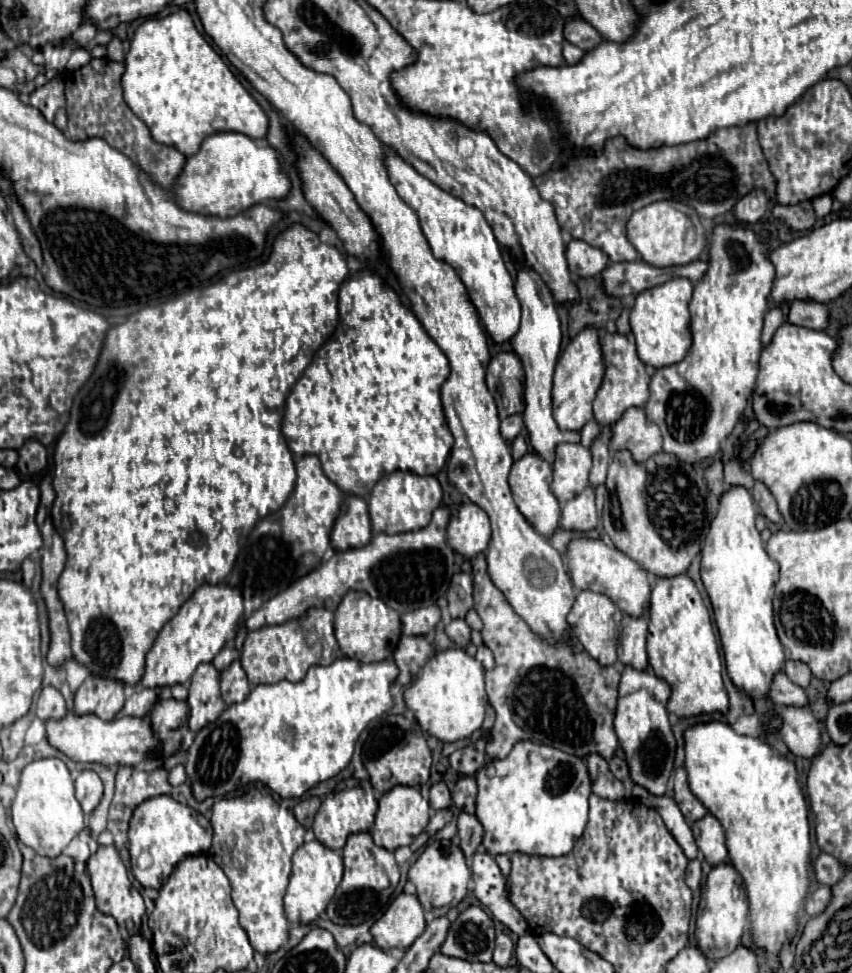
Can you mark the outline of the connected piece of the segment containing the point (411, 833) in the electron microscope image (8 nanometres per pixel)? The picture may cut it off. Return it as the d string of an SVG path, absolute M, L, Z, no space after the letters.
M394 786L394 790L388 790L386 794L382 794L378 802L376 820L370 828L370 834L378 846L386 850L396 850L400 846L410 846L412 840L426 828L428 818L430 818L430 804L428 800L422 798L418 788Z

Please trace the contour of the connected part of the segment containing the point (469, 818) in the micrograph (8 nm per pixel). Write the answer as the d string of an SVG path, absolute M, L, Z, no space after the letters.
M462 812L458 816L458 836L462 840L460 848L462 848L464 856L466 856L466 860L472 860L476 848L482 844L482 836L484 836L482 824L478 822L478 818L474 814Z

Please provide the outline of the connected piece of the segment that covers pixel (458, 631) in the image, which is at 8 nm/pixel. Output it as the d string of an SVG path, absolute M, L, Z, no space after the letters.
M452 620L446 626L446 634L458 648L466 648L470 644L470 626L464 620Z

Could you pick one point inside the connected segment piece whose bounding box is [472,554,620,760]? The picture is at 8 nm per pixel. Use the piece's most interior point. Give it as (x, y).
(571, 703)

